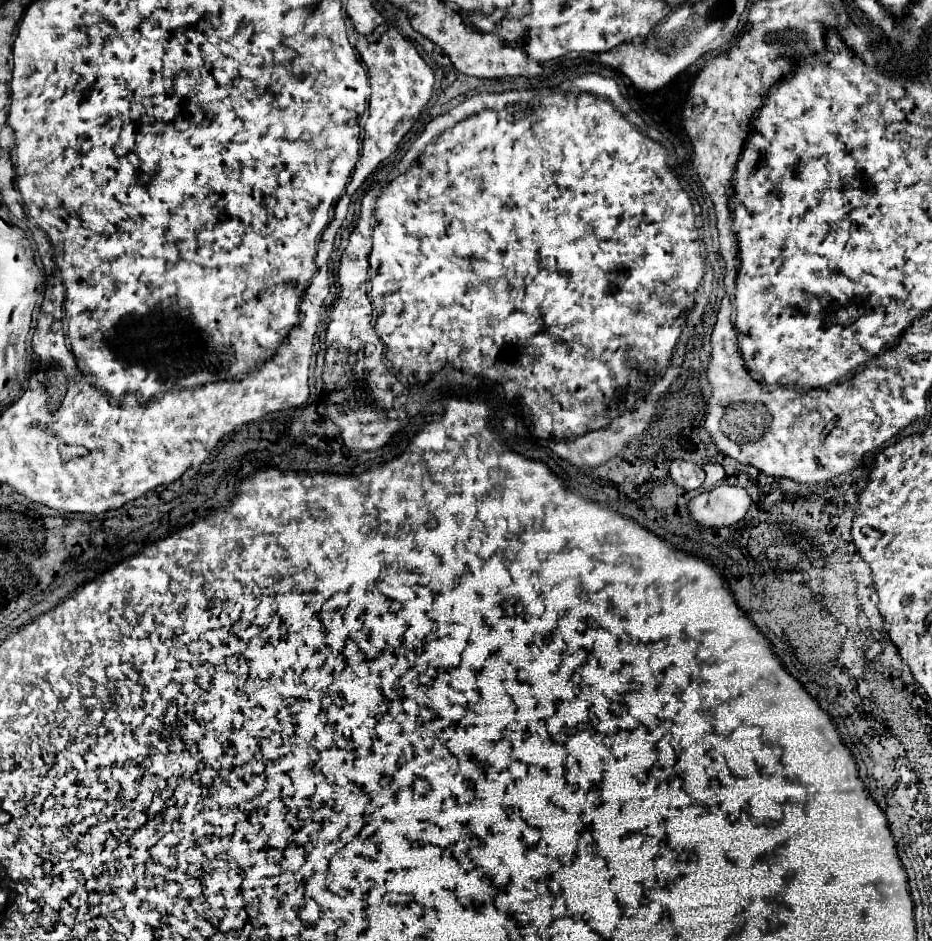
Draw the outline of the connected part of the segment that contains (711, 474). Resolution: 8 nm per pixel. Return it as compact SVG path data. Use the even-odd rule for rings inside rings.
M707 463L707 465L703 465L703 471L707 473L705 483L703 483L703 489L711 489L711 487L715 487L715 485L725 477L723 467L717 465L717 463Z

